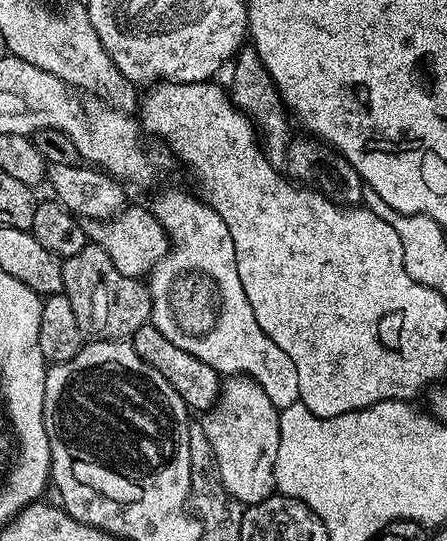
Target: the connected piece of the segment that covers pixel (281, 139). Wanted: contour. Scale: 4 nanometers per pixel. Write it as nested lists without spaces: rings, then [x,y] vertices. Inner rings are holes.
[[[250,45],[240,47],[237,52],[235,63],[236,72],[234,74],[233,83],[229,88],[231,102],[234,103],[236,110],[243,112],[243,114],[246,115],[252,123],[254,123],[257,138],[259,140],[259,146],[263,148],[263,155],[271,163],[272,167],[277,167],[280,169],[286,168],[287,145],[289,142],[289,134],[287,135],[287,119],[289,123],[289,115],[285,110],[283,96],[280,91],[275,88],[275,83],[269,77],[269,73],[265,69],[265,65],[261,61],[261,57],[257,57],[254,47]]]

